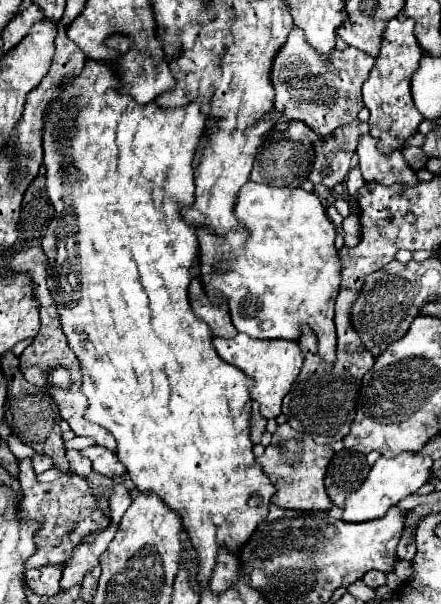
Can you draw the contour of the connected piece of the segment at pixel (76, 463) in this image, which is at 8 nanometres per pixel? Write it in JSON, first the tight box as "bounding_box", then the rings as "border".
{"bounding_box":[66,451,92,477],"border":[[[68,451],[66,457],[68,457],[68,465],[70,465],[70,471],[72,473],[76,473],[80,477],[86,477],[92,471],[90,461],[86,457],[82,457],[78,451]]]}

